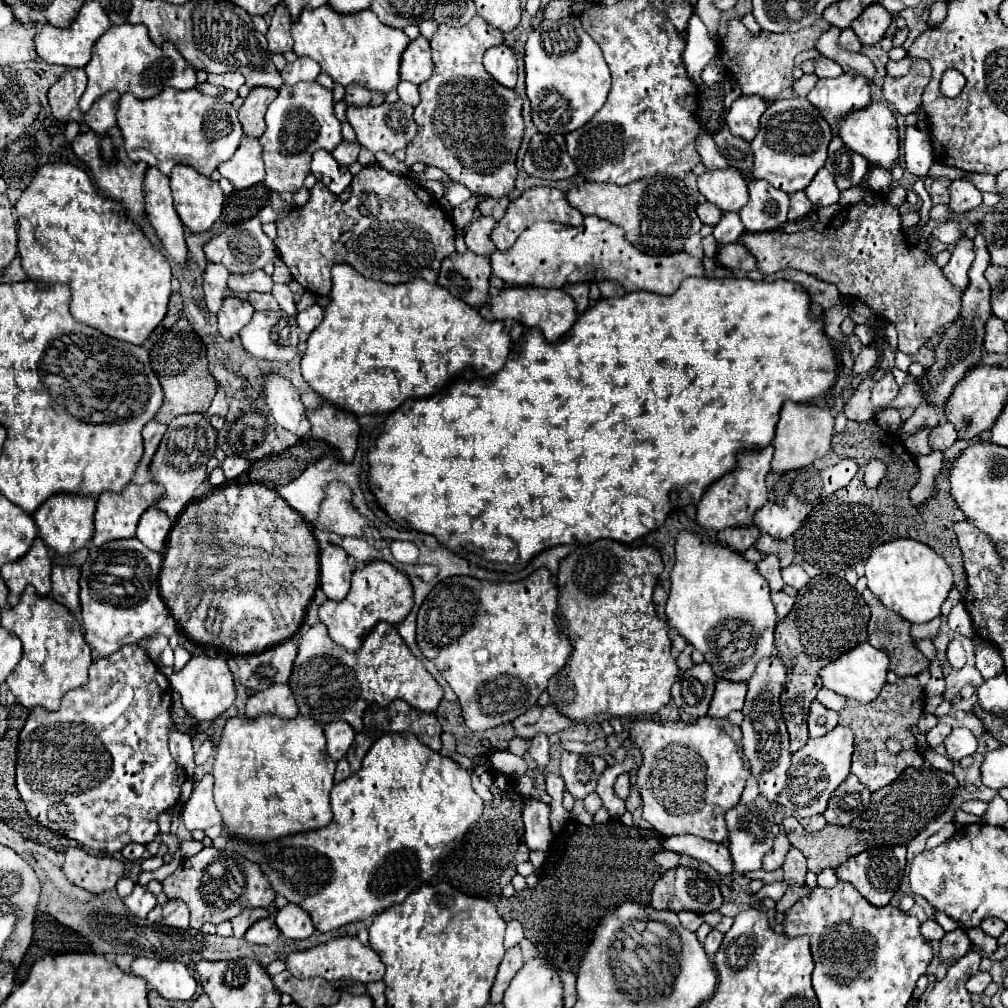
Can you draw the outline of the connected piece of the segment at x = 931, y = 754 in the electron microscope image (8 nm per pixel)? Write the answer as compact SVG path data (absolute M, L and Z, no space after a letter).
M926 750L926 752L924 752L924 758L926 758L934 768L938 768L938 770L944 770L944 772L952 772L952 770L954 770L954 762L952 762L950 758L946 758L946 756L936 754L934 750Z

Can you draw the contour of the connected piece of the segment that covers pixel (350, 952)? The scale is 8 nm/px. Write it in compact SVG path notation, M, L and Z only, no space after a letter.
M342 936L342 938L334 938L326 944L320 944L316 948L304 950L304 952L292 952L286 958L286 968L296 978L312 978L312 976L320 976L326 980L350 978L350 980L358 980L364 984L382 980L384 972L386 972L378 954L370 946L364 946L356 936Z

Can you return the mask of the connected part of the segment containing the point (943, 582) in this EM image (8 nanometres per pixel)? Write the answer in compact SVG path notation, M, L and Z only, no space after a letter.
M910 538L892 540L874 548L866 560L866 580L872 594L886 608L898 612L910 622L928 622L940 616L940 606L954 588L954 576L946 560L930 546Z

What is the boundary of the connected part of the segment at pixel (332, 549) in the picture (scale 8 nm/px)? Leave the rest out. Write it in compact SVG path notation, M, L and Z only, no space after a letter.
M328 544L320 552L320 588L330 600L342 600L350 590L354 564L348 558L344 548L336 544Z

